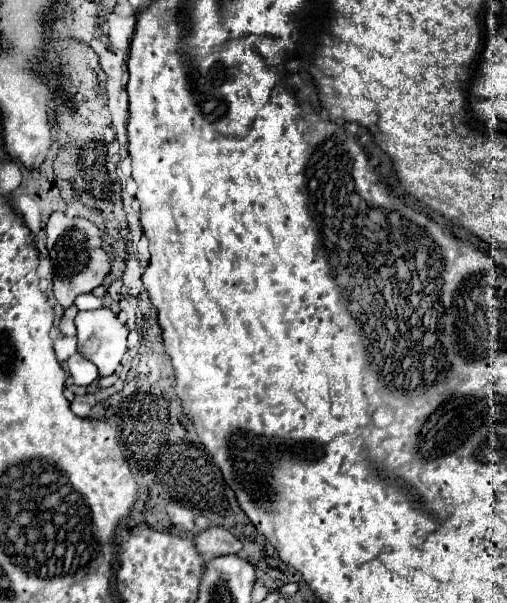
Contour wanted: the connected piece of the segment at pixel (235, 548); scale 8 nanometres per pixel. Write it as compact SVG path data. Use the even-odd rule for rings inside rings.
M209 528L199 534L195 534L195 546L201 552L201 556L217 558L227 554L239 554L243 550L243 544L225 528Z

